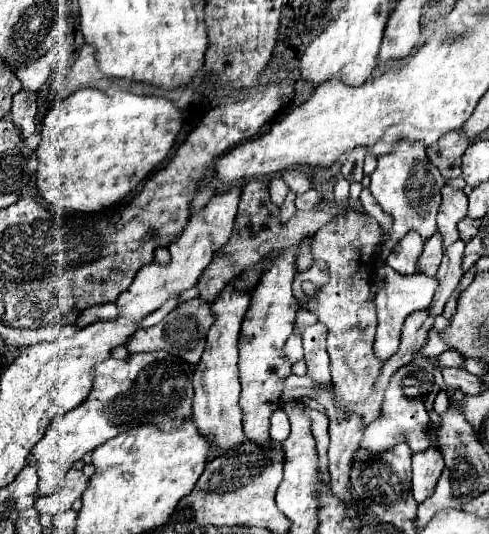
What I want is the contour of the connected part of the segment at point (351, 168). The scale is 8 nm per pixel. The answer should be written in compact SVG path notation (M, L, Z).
M353 150L353 154L347 154L341 166L341 174L349 184L363 180L363 156L365 156L363 150Z

